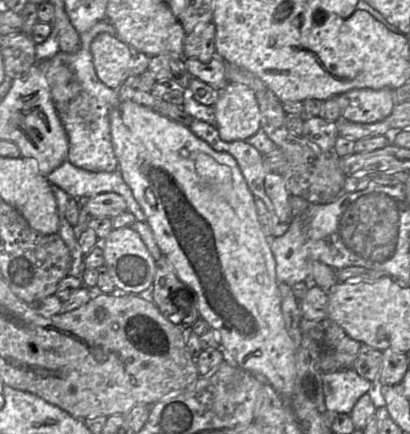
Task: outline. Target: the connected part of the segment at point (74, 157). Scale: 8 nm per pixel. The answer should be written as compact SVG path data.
M102 20L80 34L81 46L76 53L68 54L59 51L54 56L73 72L80 83L79 94L67 104L65 109L58 112L69 140L67 160L75 167L91 172L113 172L118 169L118 161L112 145L109 114L121 99L117 90L108 87L98 78L90 50L92 40L102 32L116 36L114 26L109 21Z

